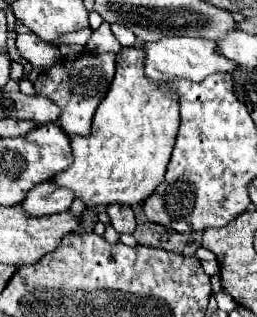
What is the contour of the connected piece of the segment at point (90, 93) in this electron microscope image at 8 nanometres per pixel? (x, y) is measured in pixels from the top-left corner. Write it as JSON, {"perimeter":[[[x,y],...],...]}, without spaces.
{"perimeter":[[[85,52],[73,60],[63,60],[63,62],[55,64],[53,68],[49,68],[47,72],[43,72],[35,82],[35,88],[41,96],[47,96],[49,100],[53,100],[63,110],[63,114],[59,118],[59,126],[69,136],[71,134],[87,136],[91,132],[93,114],[95,114],[99,102],[109,92],[113,74],[115,74],[115,54],[113,52],[95,54],[95,56]]]}

